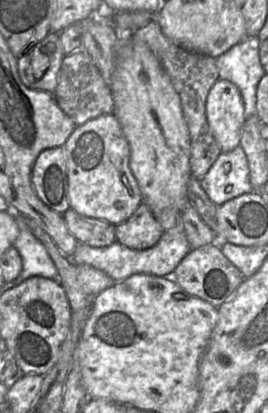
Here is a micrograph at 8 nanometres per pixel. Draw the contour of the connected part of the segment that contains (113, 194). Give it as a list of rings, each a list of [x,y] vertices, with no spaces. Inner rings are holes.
[[[113,113],[101,115],[76,126],[63,148],[66,152],[69,209],[114,225],[126,221],[141,204],[142,193],[130,169],[130,146],[117,117]]]

